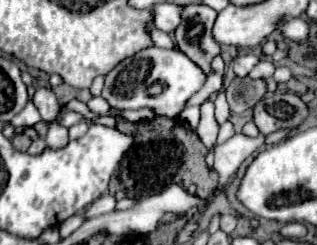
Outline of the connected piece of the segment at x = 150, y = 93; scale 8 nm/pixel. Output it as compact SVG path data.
M148 47L144 51L138 51L134 57L124 59L106 75L102 97L114 109L150 107L156 111L156 115L166 115L176 119L182 113L184 103L204 85L204 81L206 75L184 53L176 49L168 51L168 49Z

